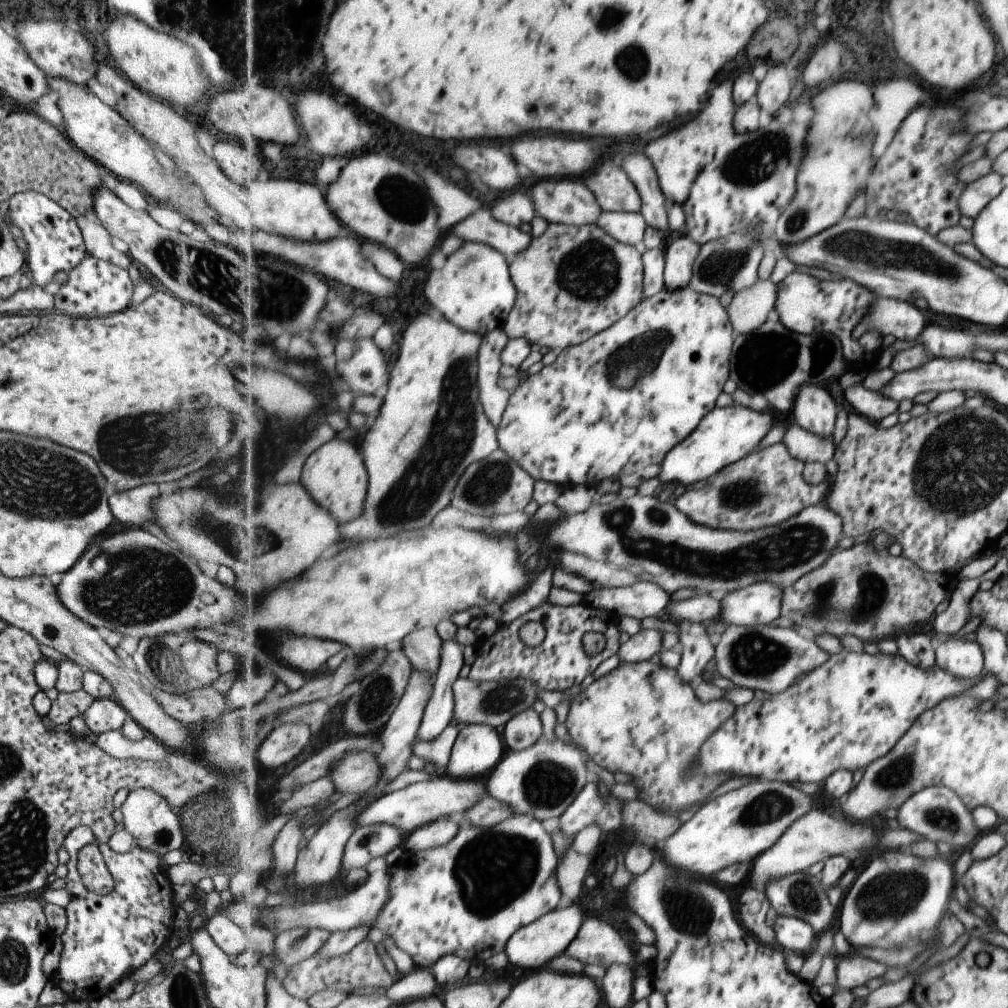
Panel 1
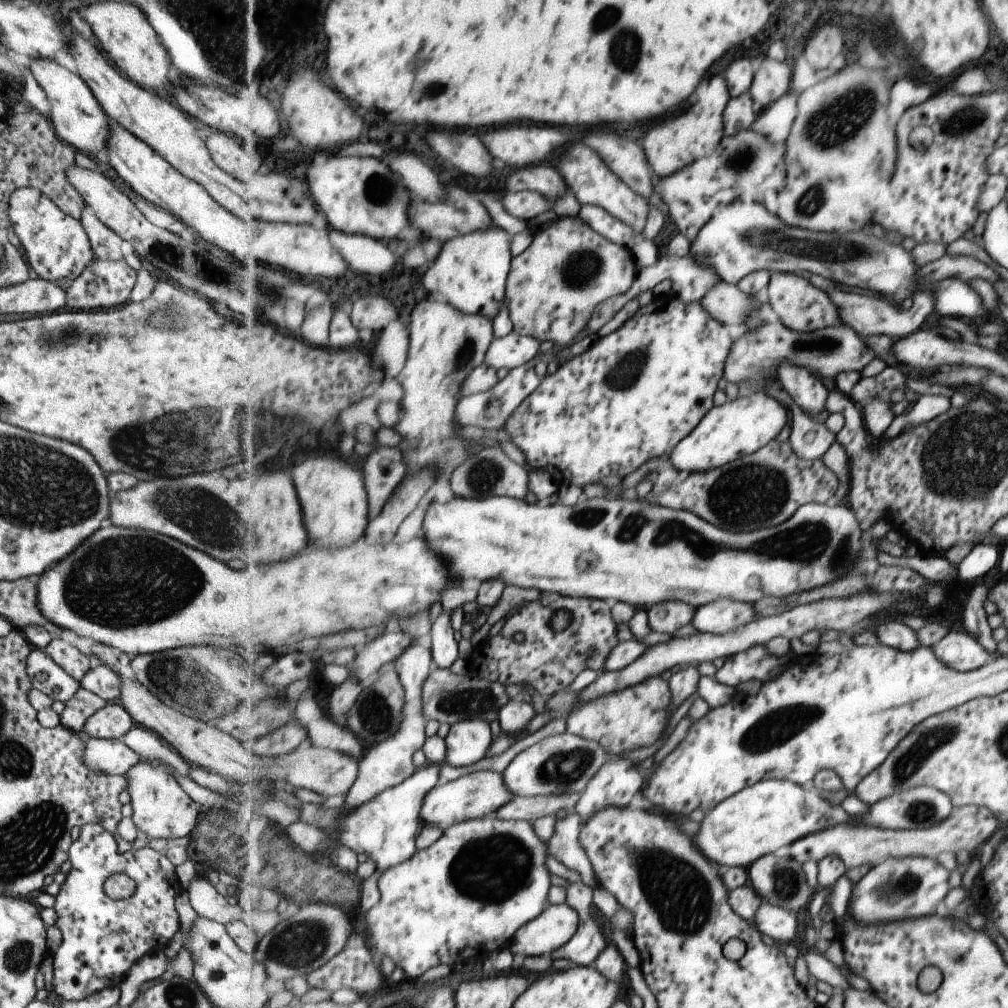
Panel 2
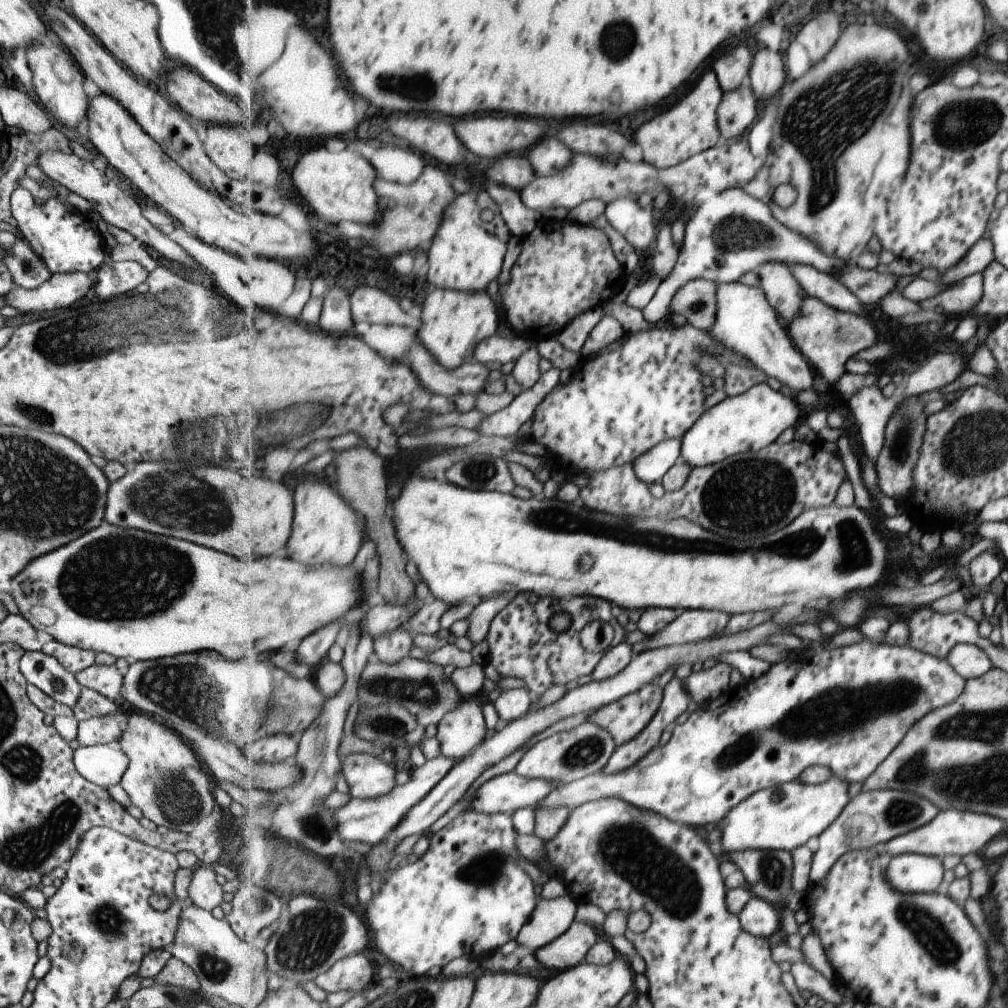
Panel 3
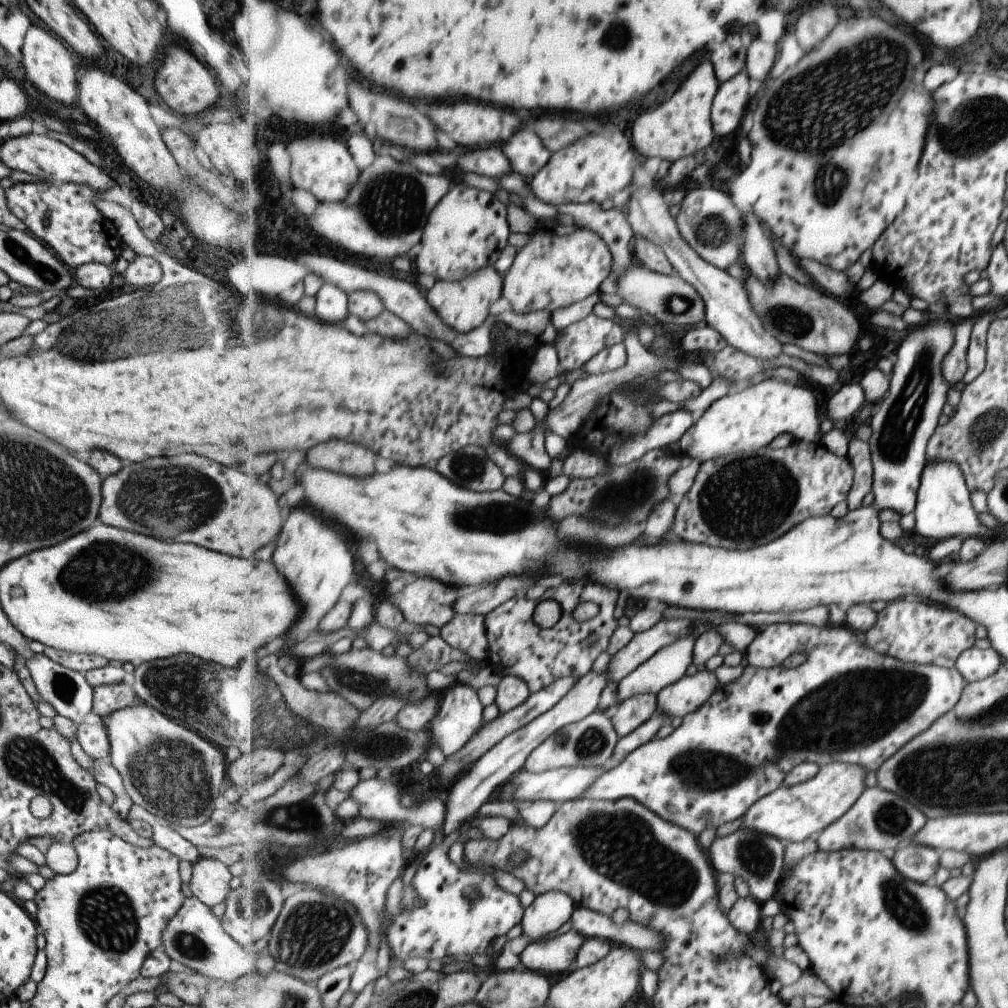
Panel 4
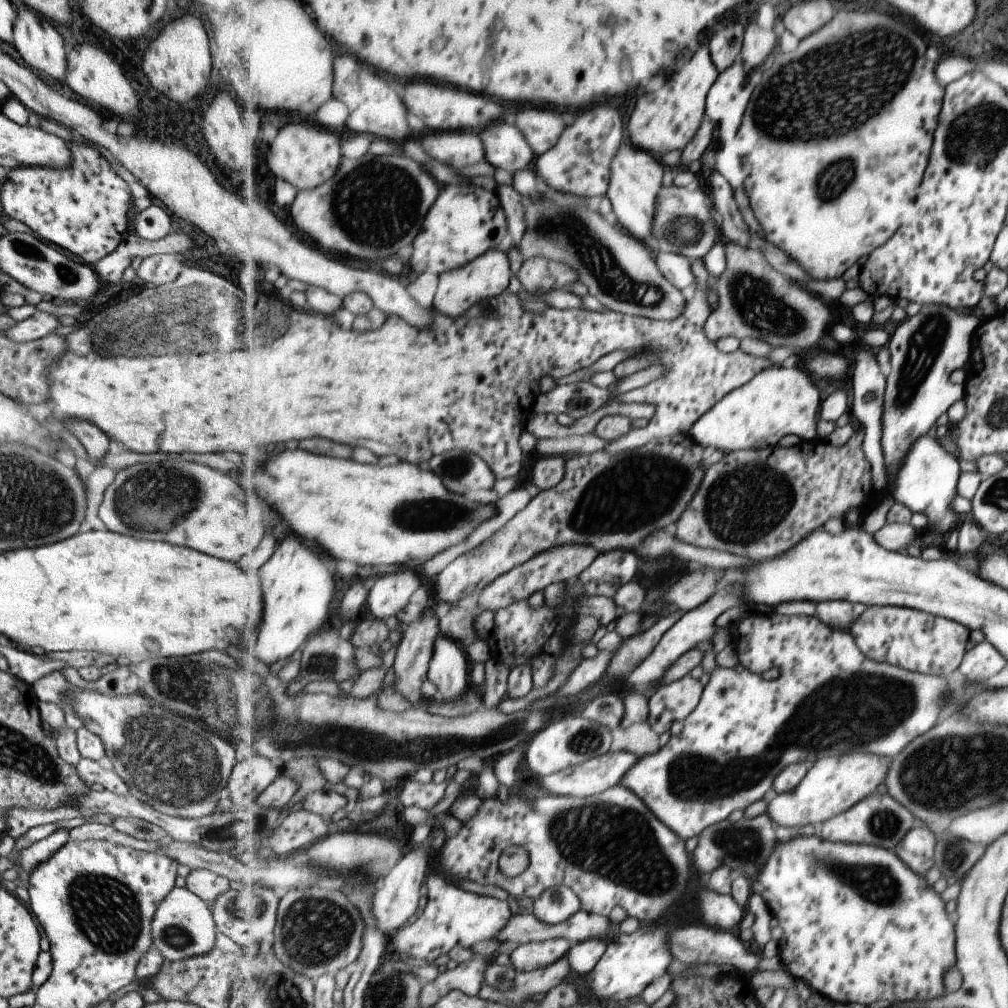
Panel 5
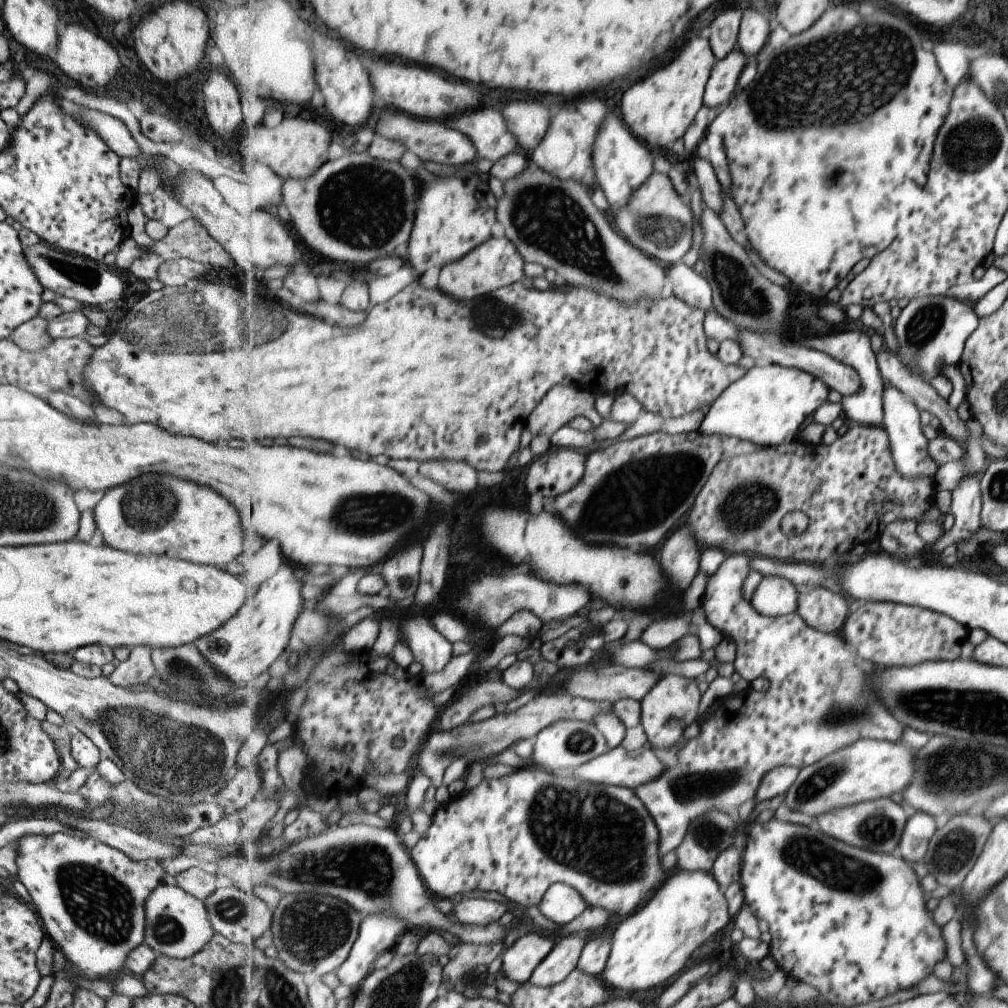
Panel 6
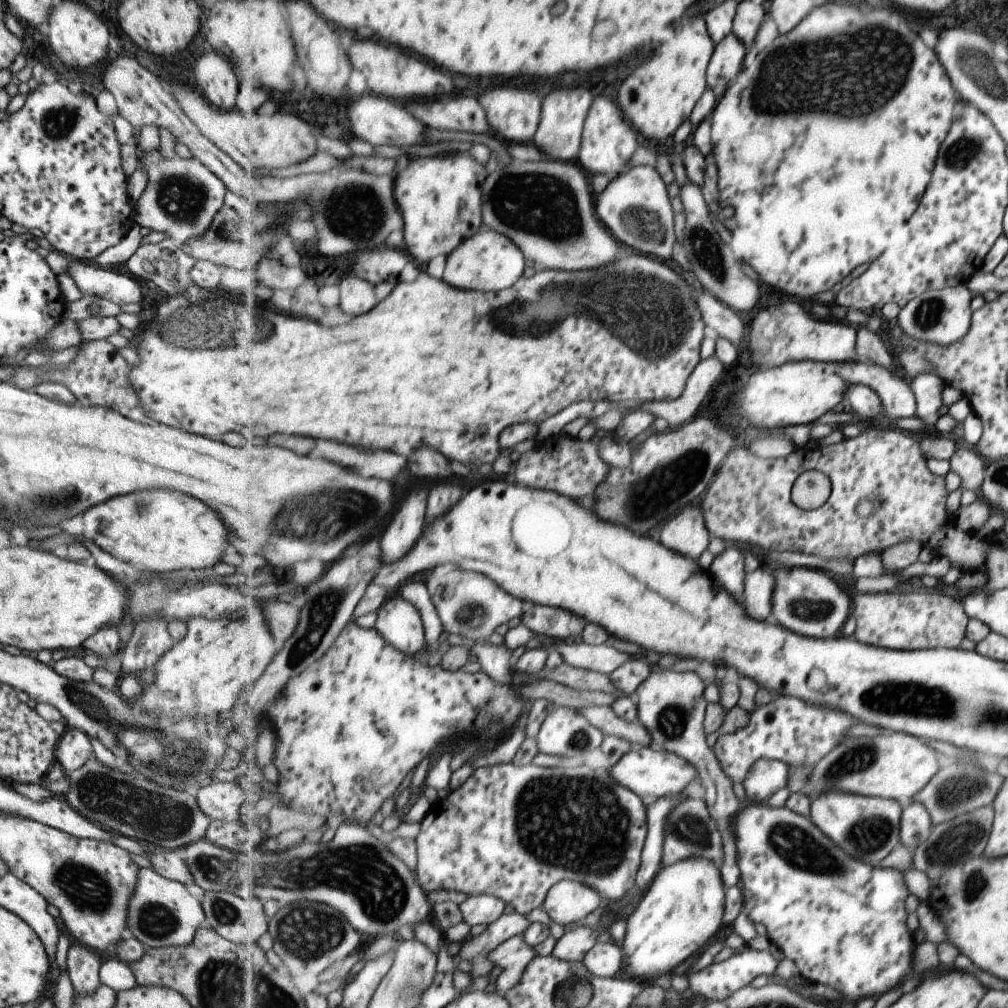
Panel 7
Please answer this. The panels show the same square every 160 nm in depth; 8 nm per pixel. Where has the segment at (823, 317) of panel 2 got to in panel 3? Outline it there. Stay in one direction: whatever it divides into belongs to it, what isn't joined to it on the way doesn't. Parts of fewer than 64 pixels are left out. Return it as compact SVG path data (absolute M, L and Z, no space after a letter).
M769 261L763 263L756 273L759 276L759 286L765 291L771 306L781 320L789 324L797 316L797 312L802 312L803 298L807 296L789 264Z

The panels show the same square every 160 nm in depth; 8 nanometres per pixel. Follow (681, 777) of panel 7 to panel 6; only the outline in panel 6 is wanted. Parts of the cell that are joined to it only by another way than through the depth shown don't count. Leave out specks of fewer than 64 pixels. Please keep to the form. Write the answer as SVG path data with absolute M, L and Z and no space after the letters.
M619 746L615 750L579 766L573 771L573 778L589 782L589 784L605 784L607 786L621 786L637 789L647 782L657 780L667 770L666 764L657 756L656 752L649 746L640 750L629 751Z

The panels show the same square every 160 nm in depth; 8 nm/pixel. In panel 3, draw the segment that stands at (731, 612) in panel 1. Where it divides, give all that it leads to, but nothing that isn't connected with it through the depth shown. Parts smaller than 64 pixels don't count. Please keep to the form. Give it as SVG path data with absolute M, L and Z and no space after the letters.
M686 610L663 630L647 636L649 642L643 650L684 645L715 637L725 630L730 618L731 615L723 612Z

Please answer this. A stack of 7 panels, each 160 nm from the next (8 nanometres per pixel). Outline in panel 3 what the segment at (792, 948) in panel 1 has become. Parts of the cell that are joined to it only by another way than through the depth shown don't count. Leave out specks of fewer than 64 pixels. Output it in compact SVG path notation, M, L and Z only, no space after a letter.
M753 896L739 913L743 928L753 936L769 938L781 931L781 909L761 897Z

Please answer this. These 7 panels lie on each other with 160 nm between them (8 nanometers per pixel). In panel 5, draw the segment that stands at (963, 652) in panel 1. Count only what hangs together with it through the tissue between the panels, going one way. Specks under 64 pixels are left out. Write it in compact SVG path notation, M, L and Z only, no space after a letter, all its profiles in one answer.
M983 640L963 653L958 671L965 681L983 682L989 676L997 674L1007 660L992 644Z

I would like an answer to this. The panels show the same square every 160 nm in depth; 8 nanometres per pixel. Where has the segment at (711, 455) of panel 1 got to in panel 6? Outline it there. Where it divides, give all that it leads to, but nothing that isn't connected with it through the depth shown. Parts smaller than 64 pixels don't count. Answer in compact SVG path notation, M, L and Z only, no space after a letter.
M775 363L757 364L717 398L699 430L707 436L735 437L769 448L791 444L798 440L802 428L813 420L819 407L827 402L829 390L829 385L813 373Z

